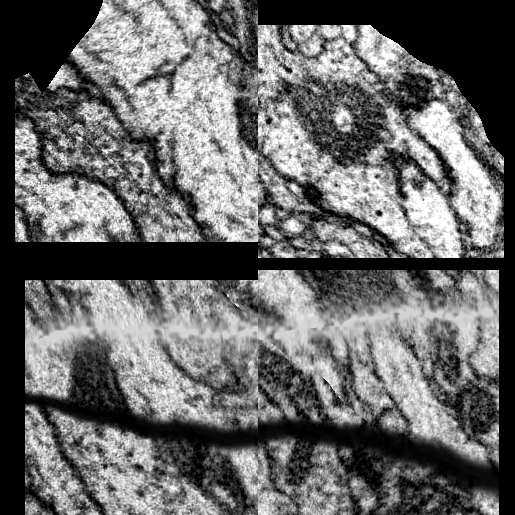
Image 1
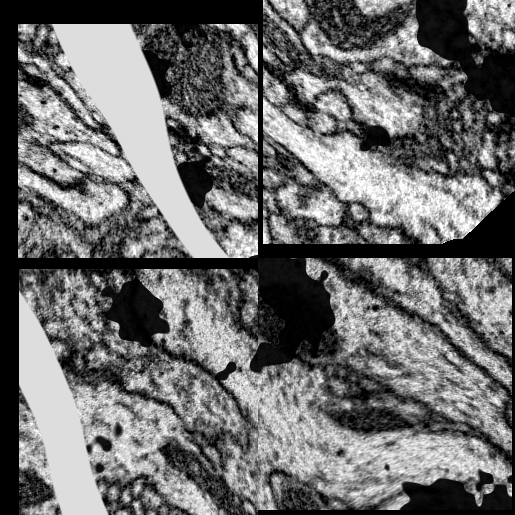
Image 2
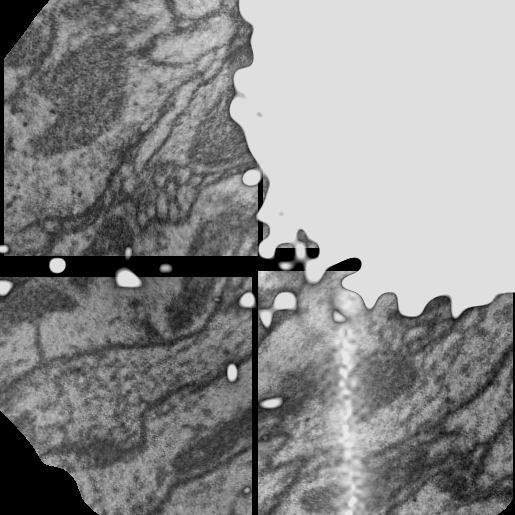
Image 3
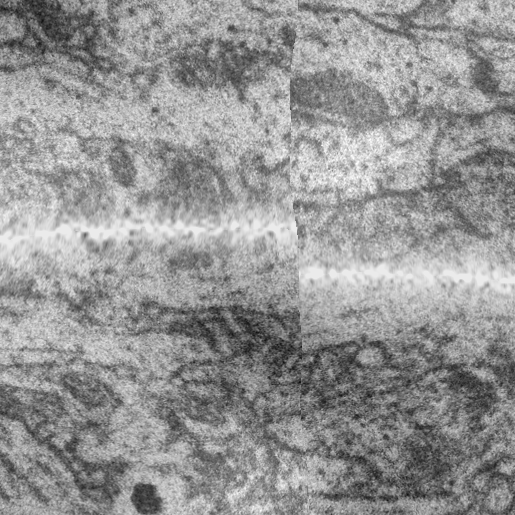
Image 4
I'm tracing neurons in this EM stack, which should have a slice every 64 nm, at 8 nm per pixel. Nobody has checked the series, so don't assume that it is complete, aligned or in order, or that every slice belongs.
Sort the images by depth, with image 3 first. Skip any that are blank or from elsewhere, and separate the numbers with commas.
3, 2, 1, 4

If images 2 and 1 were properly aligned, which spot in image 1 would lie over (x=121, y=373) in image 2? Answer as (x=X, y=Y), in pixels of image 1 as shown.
(x=161, y=179)

